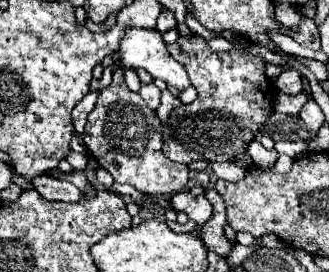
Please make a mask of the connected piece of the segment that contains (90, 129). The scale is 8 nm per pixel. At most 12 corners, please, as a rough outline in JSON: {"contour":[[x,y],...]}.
{"contour":[[126,89],[100,91],[84,143],[116,183],[174,195],[188,167],[162,153],[160,119]]}

